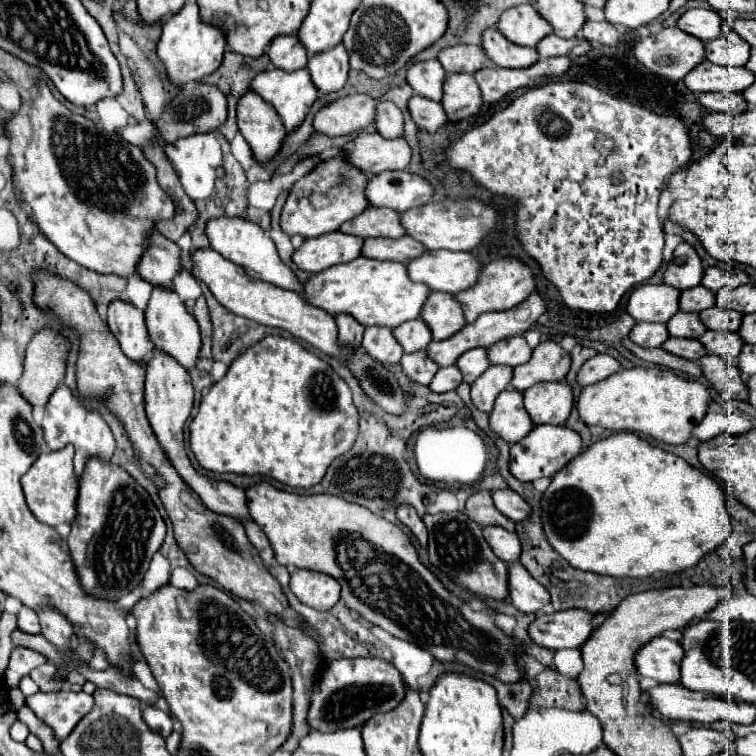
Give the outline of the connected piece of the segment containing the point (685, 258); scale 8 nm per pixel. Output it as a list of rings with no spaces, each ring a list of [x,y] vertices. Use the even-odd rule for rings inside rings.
[[[680,243],[674,249],[672,261],[668,263],[668,269],[664,273],[662,283],[668,287],[674,287],[678,291],[686,291],[686,289],[700,285],[702,275],[704,275],[702,261],[696,255],[694,247],[690,247],[688,243]]]

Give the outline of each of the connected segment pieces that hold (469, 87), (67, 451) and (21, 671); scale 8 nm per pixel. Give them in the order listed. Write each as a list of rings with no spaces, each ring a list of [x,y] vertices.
[[[448,75],[444,81],[442,107],[448,121],[460,121],[478,113],[482,105],[474,75]]]
[[[68,445],[60,451],[50,451],[42,453],[34,465],[28,469],[28,473],[22,477],[22,491],[26,495],[26,503],[34,517],[50,527],[58,527],[60,523],[72,523],[78,513],[76,513],[76,497],[78,497],[78,477],[72,469],[72,457],[74,457],[74,447]]]
[[[14,647],[10,663],[8,663],[8,669],[4,673],[6,685],[8,687],[18,687],[18,681],[24,675],[28,675],[34,667],[40,667],[46,661],[48,659],[38,651],[32,651],[32,649],[26,649],[26,647]]]

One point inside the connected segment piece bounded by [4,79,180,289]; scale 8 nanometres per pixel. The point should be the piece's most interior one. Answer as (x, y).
(97, 209)

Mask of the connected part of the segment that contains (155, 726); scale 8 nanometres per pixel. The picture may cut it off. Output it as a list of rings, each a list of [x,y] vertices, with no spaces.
[[[146,707],[144,709],[144,721],[148,723],[148,727],[152,731],[162,735],[164,739],[172,733],[172,719],[166,713],[162,713],[160,709],[156,709],[156,707]]]

